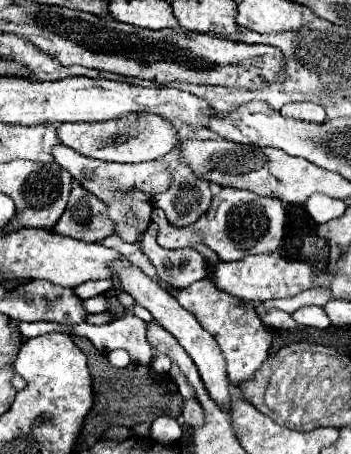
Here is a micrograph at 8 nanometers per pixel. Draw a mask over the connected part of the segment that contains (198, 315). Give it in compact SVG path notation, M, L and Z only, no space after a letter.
M201 279L195 285L189 285L185 289L169 289L173 297L181 303L183 309L187 309L199 325L213 335L213 339L219 343L225 363L227 363L227 377L233 387L249 381L249 377L255 375L255 371L263 365L263 361L269 355L271 347L271 329L267 329L261 319L257 317L255 309L243 309L239 307L243 301L219 291L211 281Z

